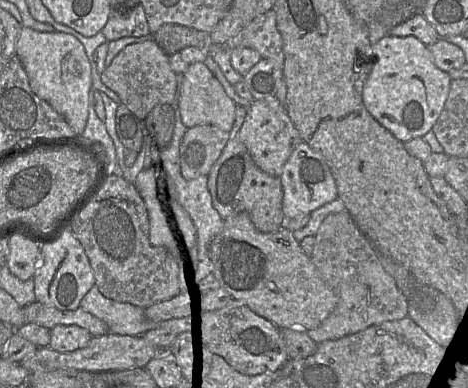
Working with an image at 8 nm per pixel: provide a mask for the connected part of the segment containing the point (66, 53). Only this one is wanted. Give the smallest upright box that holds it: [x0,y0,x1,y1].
[16,26,92,135]

